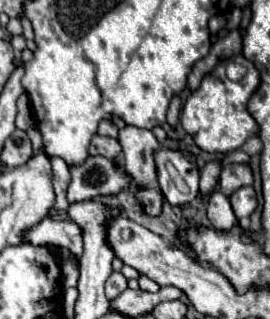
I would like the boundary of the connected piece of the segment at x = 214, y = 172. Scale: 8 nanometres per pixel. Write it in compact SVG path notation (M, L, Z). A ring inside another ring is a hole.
M213 161L213 163L207 163L205 169L201 171L201 193L203 195L209 195L211 189L217 185L219 181L219 175L221 175L221 165L219 161Z

